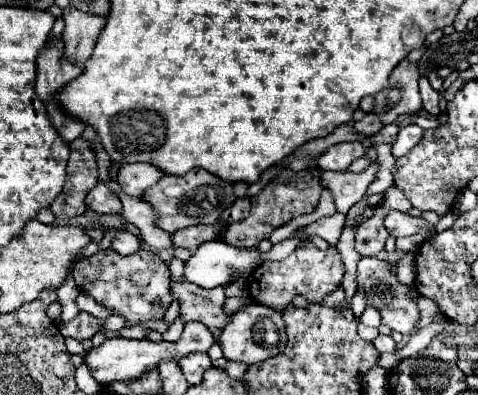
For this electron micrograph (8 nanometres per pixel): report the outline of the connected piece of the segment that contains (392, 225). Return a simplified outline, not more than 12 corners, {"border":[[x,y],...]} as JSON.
{"border":[[391,211],[385,227],[391,237],[421,235],[429,239],[435,227],[423,217]]}

